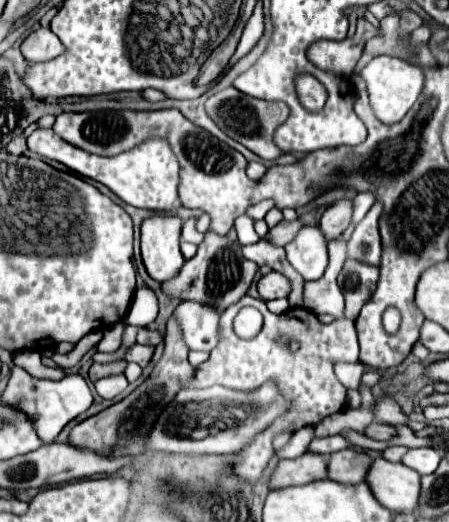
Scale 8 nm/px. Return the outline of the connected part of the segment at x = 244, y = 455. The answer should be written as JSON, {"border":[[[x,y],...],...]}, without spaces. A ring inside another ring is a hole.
{"border":[[[244,296],[240,302],[232,304],[220,318],[220,342],[218,346],[210,352],[210,358],[200,364],[186,382],[186,388],[206,388],[206,386],[226,386],[234,388],[238,392],[252,392],[258,390],[266,382],[274,382],[278,386],[278,392],[282,398],[288,402],[288,412],[286,416],[276,418],[266,430],[256,434],[256,438],[246,444],[238,454],[234,454],[234,476],[248,482],[254,486],[272,454],[272,436],[280,430],[298,430],[302,426],[312,426],[318,424],[322,418],[332,416],[340,410],[346,408],[346,388],[338,382],[334,374],[336,362],[358,362],[358,340],[356,340],[356,328],[352,320],[334,320],[330,324],[322,324],[316,314],[304,310],[304,308],[290,308],[286,314],[272,314],[264,300]],[[244,306],[254,306],[262,312],[264,316],[264,326],[258,336],[244,340],[232,334],[232,320],[238,314],[240,308]],[[286,342],[300,342],[300,348],[292,352]]]}

